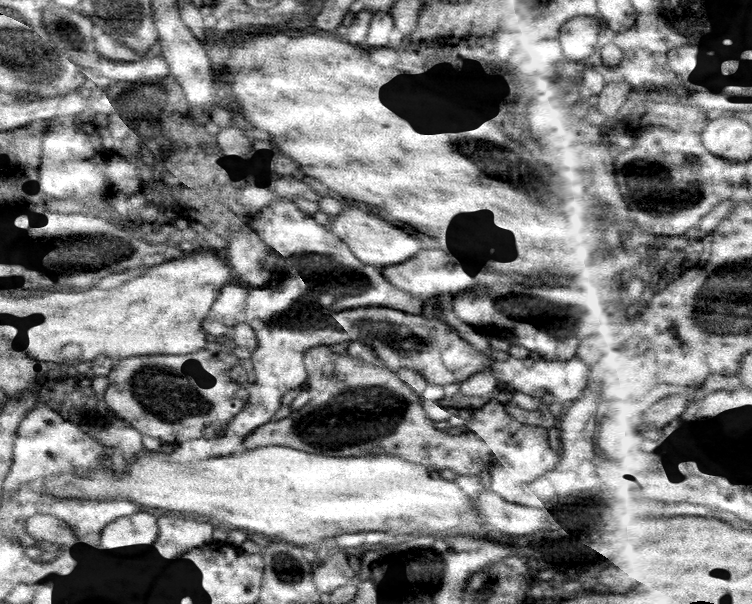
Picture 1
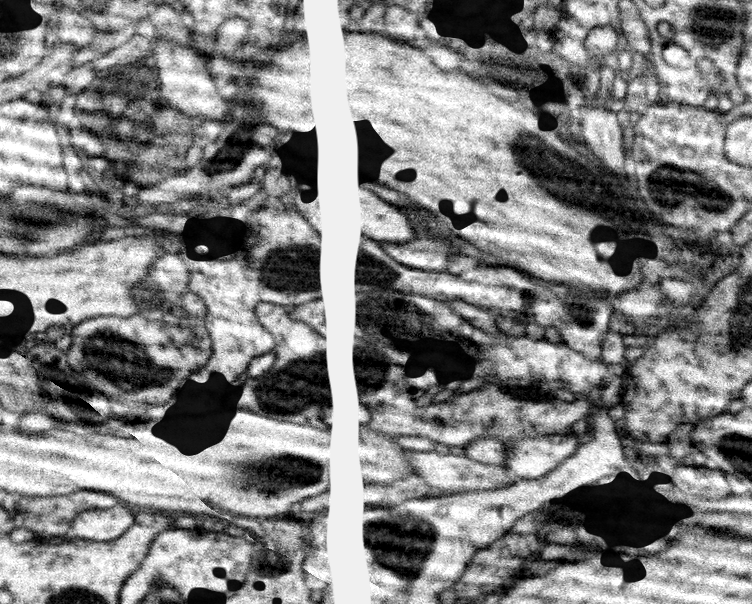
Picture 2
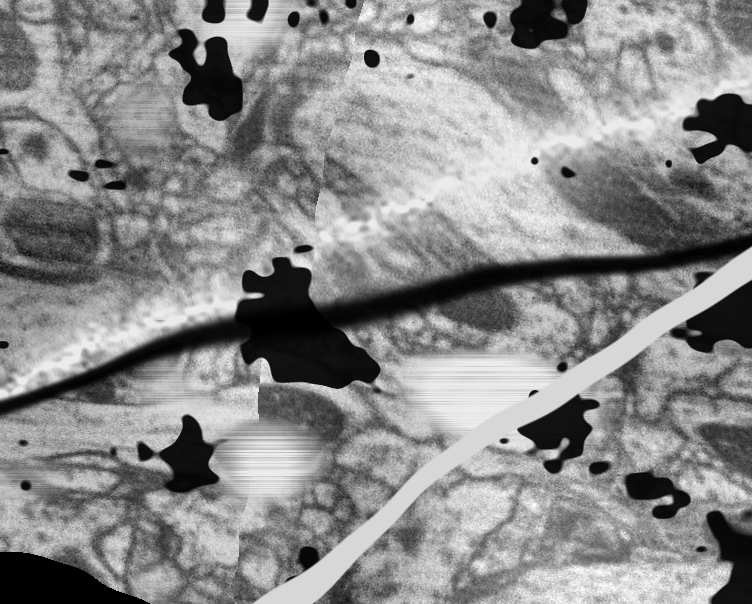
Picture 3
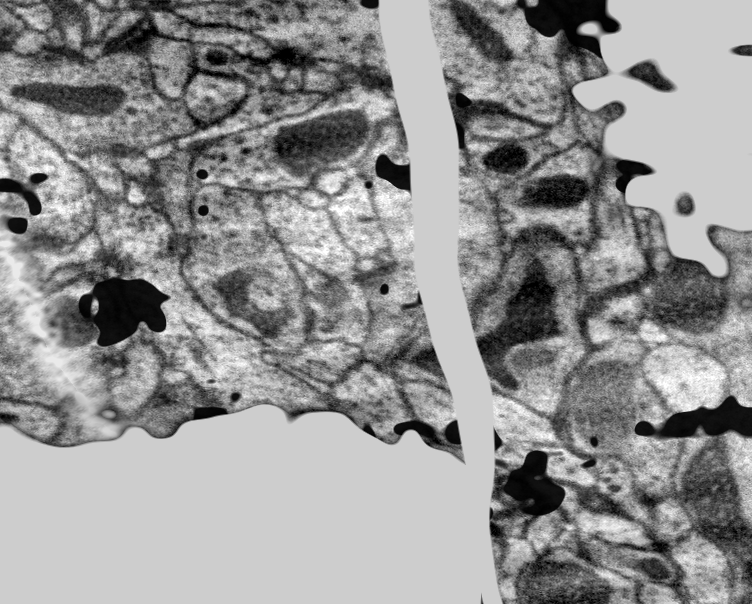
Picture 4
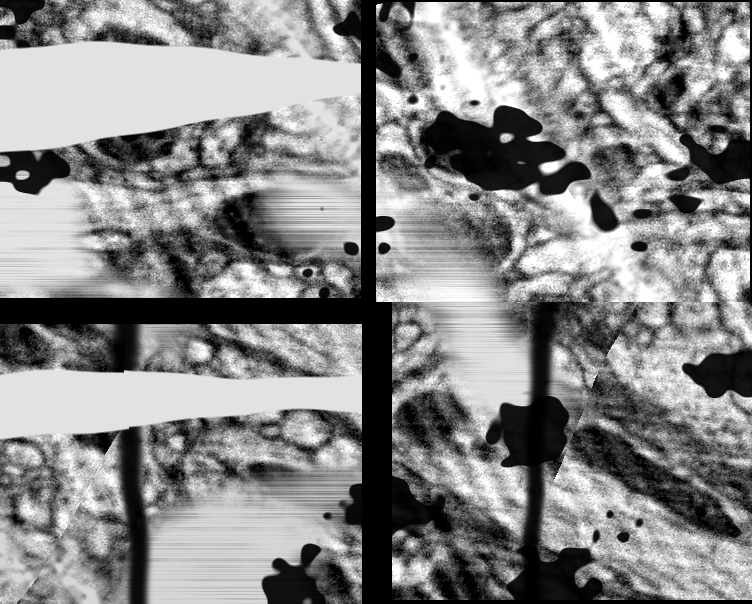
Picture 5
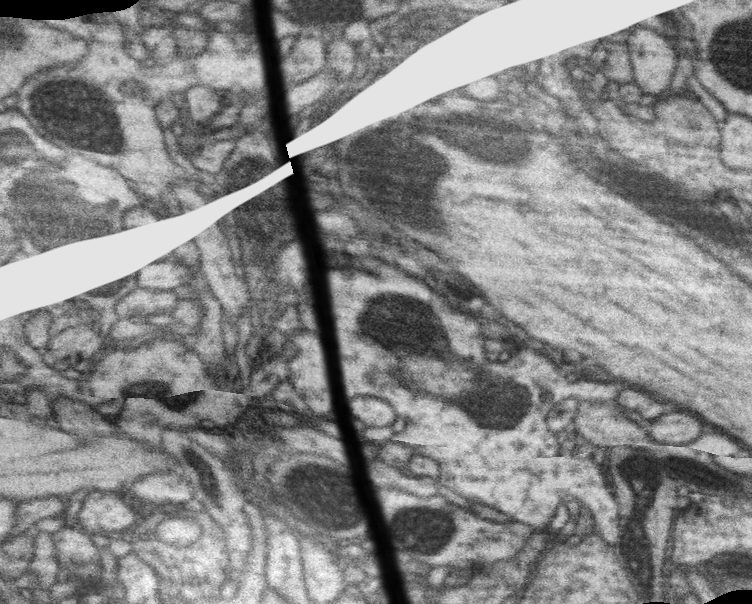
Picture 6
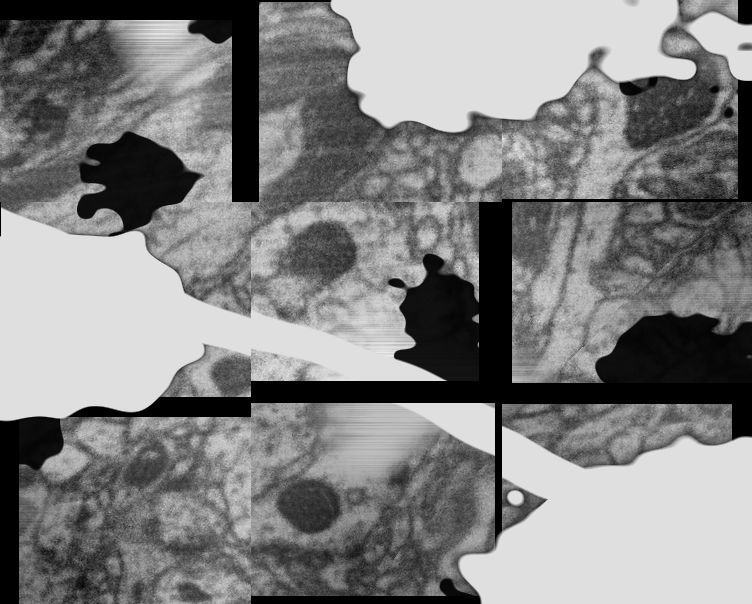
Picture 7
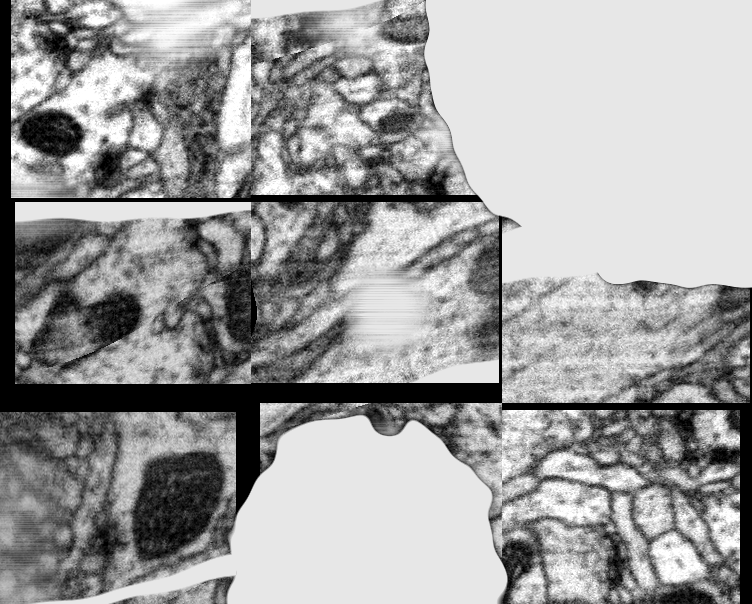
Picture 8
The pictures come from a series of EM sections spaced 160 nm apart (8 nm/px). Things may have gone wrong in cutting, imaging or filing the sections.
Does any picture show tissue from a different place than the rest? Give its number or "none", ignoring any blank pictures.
4

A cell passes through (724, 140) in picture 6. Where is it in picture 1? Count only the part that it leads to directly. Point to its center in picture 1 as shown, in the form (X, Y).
(732, 139)

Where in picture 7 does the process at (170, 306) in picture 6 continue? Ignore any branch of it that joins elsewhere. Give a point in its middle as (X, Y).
(675, 236)

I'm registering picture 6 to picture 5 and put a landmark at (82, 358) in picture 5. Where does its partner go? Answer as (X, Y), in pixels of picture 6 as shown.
(435, 380)

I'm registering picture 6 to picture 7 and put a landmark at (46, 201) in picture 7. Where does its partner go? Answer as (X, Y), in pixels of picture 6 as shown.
(693, 232)

